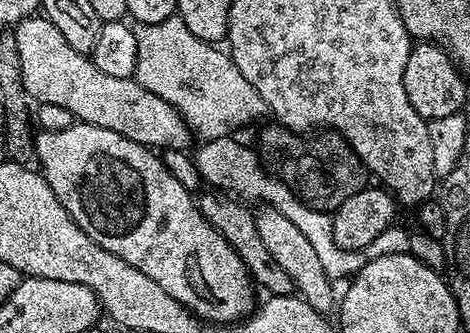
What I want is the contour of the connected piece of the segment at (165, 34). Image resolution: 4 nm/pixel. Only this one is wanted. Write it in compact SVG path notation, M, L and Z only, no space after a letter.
M180 18L158 21L158 25L142 23L135 28L135 33L138 39L136 82L150 89L150 93L158 93L201 140L231 136L239 127L255 124L255 119L269 114L266 101L242 77L231 54L194 37Z

